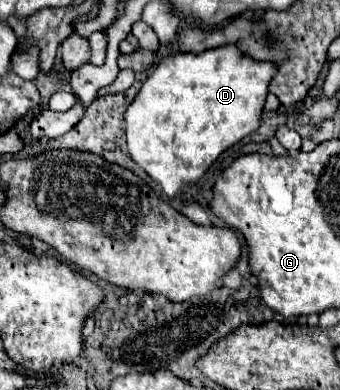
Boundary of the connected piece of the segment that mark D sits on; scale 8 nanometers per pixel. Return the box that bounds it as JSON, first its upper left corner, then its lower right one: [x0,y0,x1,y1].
[125,44,277,196]

